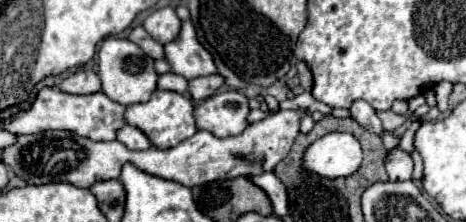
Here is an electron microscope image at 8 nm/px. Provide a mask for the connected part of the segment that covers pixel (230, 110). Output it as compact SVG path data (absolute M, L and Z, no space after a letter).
M236 89L224 91L224 93L216 93L212 97L208 97L202 105L196 107L196 127L198 129L208 129L212 135L216 137L232 137L232 135L240 135L246 127L248 127L248 97Z

